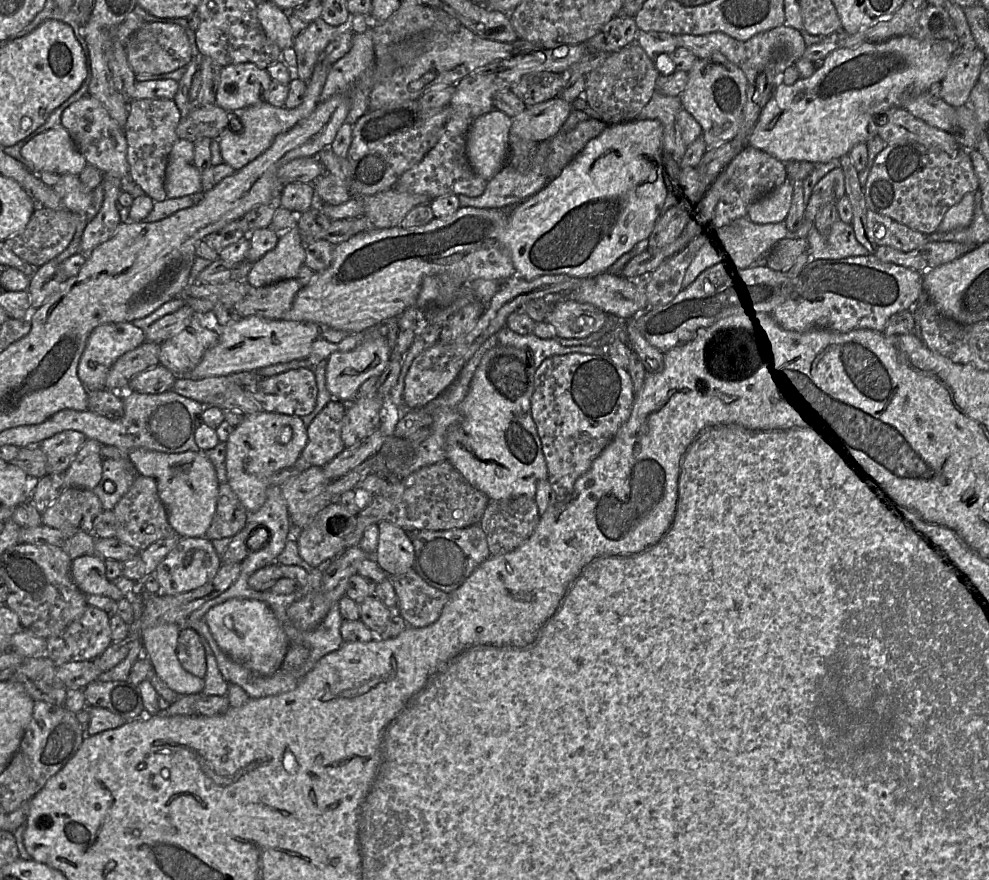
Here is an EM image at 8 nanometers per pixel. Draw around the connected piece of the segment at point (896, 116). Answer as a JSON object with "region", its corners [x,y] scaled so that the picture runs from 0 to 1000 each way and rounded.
{"region":[[[913,122],[902,123],[894,130],[888,132],[888,153],[898,164],[906,160],[923,159],[931,163],[940,170],[953,172],[966,178],[974,167],[969,160],[957,149],[943,144],[933,136],[922,131]]]}

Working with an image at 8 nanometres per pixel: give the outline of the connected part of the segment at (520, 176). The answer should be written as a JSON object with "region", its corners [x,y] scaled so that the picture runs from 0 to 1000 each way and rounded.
{"region":[[[555,160],[544,163],[541,174],[538,174],[538,186],[531,195],[525,195],[517,188],[510,191],[494,207],[484,224],[464,222],[465,236],[517,238],[546,218],[553,210],[553,202],[549,199],[549,189],[555,172]]]}

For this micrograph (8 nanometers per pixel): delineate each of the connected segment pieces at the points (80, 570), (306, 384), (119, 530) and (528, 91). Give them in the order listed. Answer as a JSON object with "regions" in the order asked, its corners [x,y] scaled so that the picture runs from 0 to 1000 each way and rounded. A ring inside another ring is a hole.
{"regions":[[[[98,630],[76,634],[72,640],[73,658],[85,676],[108,677],[119,684],[126,678],[107,656],[105,638]]],[[[304,418],[265,430],[254,451],[268,468],[306,474],[320,460],[321,438],[315,419]]],[[[140,540],[127,561],[116,574],[114,582],[117,588],[116,610],[141,626],[178,606],[170,592],[168,577],[160,561],[159,549],[154,542]]],[[[546,81],[530,85],[516,103],[534,123],[562,111],[572,93],[571,84]]]]}

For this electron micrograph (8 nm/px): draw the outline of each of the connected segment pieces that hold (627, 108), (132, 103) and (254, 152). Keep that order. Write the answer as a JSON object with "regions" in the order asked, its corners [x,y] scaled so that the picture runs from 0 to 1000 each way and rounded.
{"regions":[[[[640,48],[617,60],[606,76],[593,85],[589,110],[594,119],[605,130],[606,136],[612,141],[638,138],[658,114],[666,85],[662,69],[644,48]]],[[[130,114],[130,127],[124,150],[128,160],[130,200],[157,230],[169,225],[166,206],[170,178],[180,159],[178,147],[183,138],[182,126],[176,114]]],[[[324,67],[319,74],[314,89],[310,93],[306,116],[297,124],[278,122],[270,116],[265,116],[235,126],[237,130],[232,133],[232,143],[226,147],[218,158],[226,185],[234,189],[238,194],[243,193],[268,173],[282,152],[291,149],[300,140],[312,133],[323,117],[325,102],[329,95],[334,78],[335,75],[328,73]]]]}

